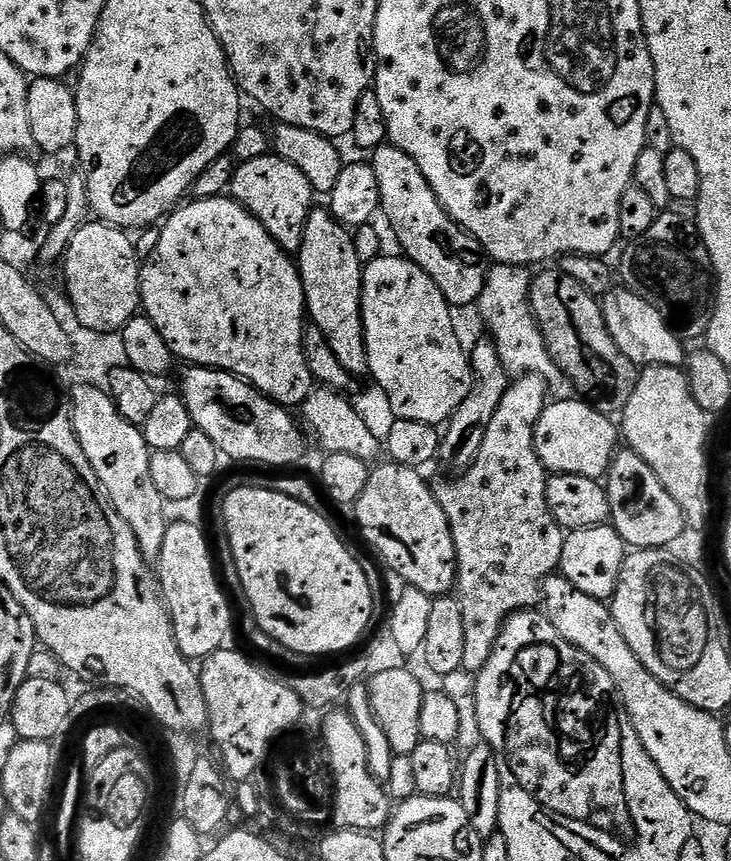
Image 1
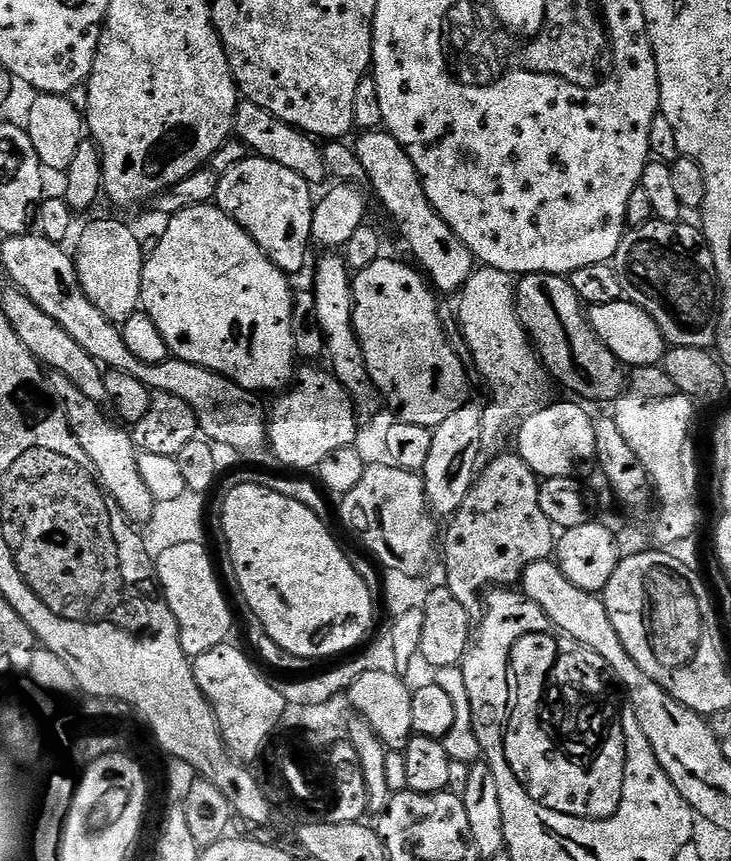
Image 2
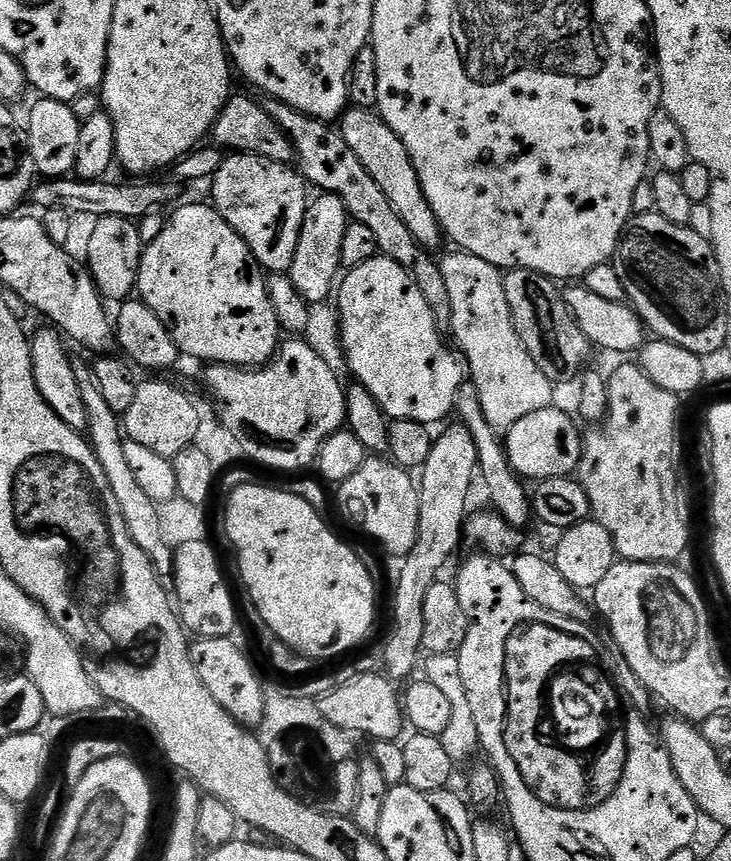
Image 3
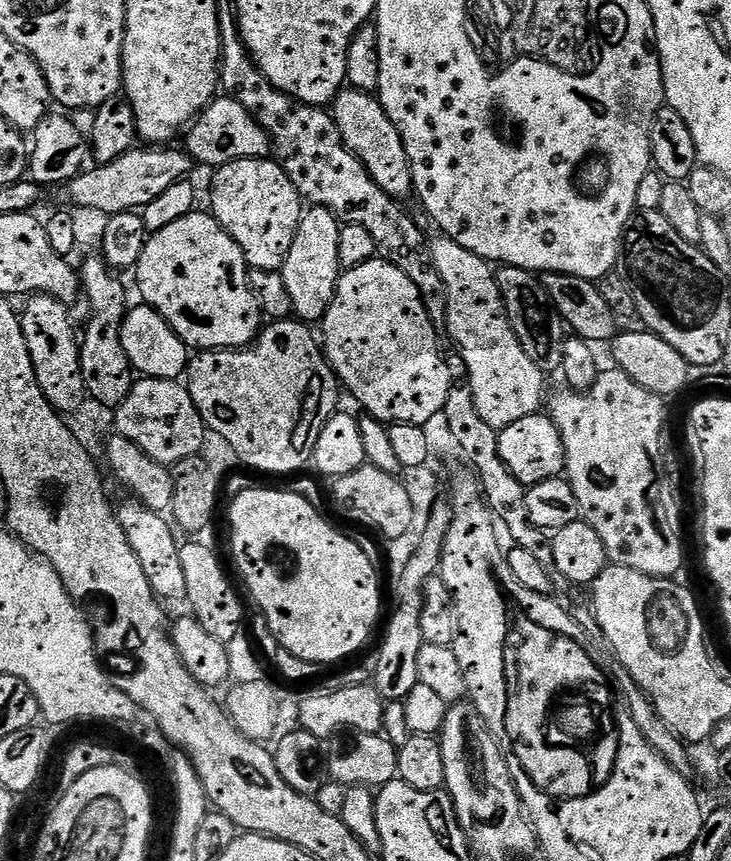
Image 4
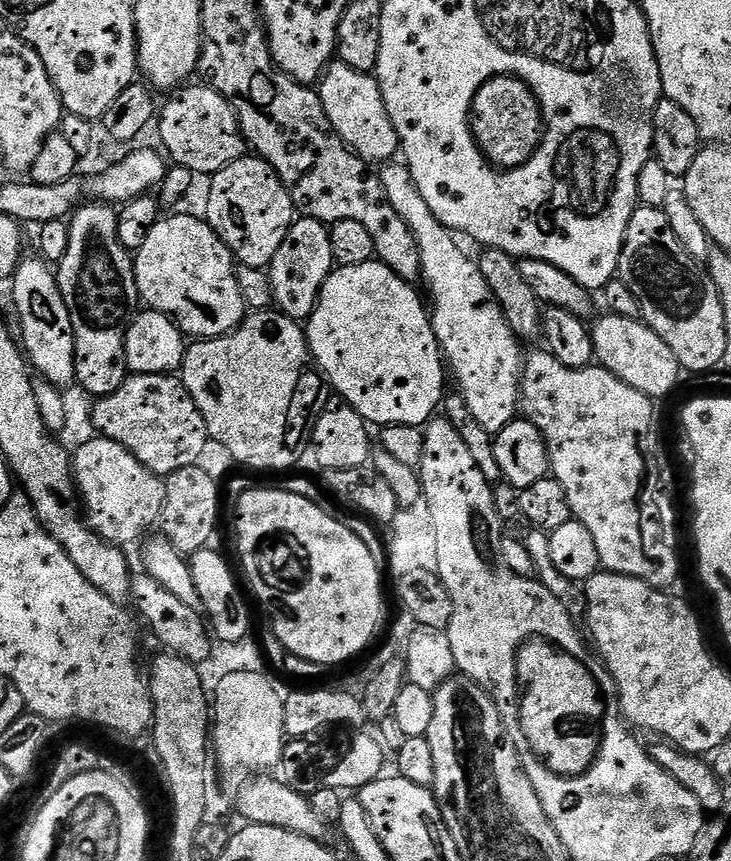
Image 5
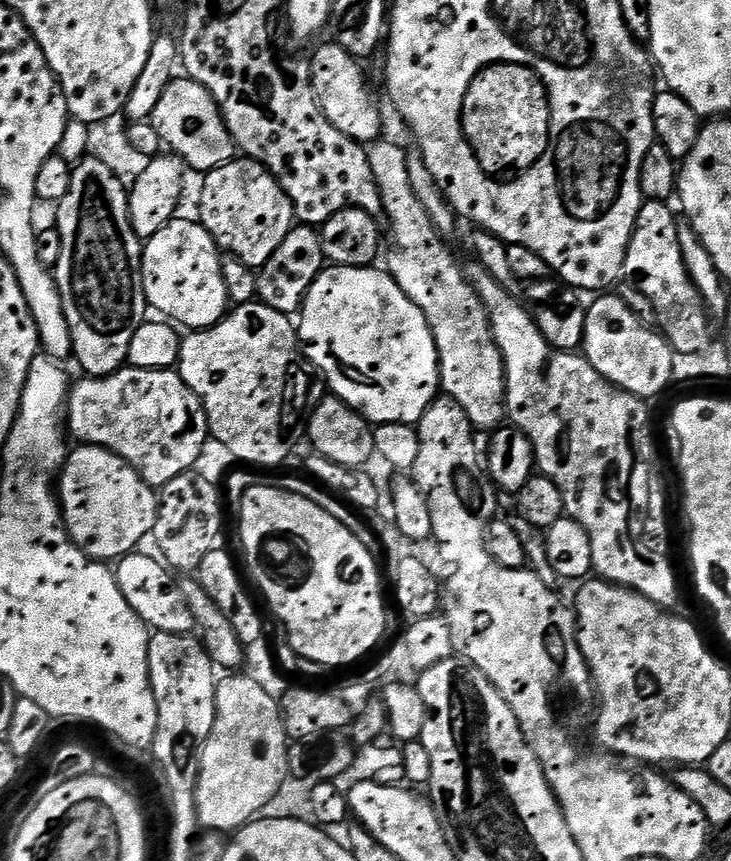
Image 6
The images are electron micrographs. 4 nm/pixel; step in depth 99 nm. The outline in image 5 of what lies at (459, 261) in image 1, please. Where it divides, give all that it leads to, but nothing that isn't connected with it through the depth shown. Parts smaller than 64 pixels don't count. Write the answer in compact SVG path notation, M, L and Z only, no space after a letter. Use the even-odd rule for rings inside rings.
M333 62L319 81L318 91L322 110L326 110L326 118L330 118L330 126L334 126L344 145L358 153L365 164L383 166L395 157L392 156L395 152L397 155L401 151L400 139L394 130L394 122L390 122L390 114L375 75L350 70L350 66Z

